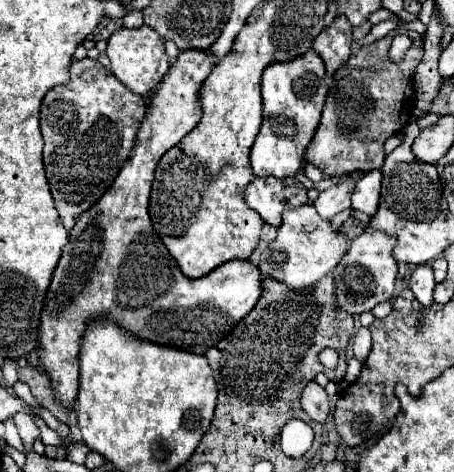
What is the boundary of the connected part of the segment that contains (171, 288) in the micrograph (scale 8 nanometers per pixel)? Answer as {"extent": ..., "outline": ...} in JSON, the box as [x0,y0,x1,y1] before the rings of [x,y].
{"extent":[38,51,262,411],"outline":[[[184,51],[178,55],[178,61],[170,67],[168,75],[158,85],[158,93],[152,99],[152,105],[146,111],[142,127],[136,135],[136,143],[130,151],[128,163],[120,169],[120,175],[114,179],[112,187],[102,195],[102,199],[78,217],[78,223],[70,231],[70,239],[62,249],[62,257],[52,273],[52,281],[46,293],[46,301],[40,315],[38,327],[38,355],[44,371],[50,379],[52,391],[56,393],[56,403],[60,403],[66,411],[70,411],[78,397],[78,357],[84,331],[92,319],[112,319],[130,335],[152,341],[158,345],[182,349],[188,353],[204,355],[210,347],[214,347],[236,323],[252,311],[256,299],[260,297],[260,279],[262,273],[250,261],[228,261],[216,267],[212,273],[192,281],[182,275],[176,261],[170,257],[168,249],[160,241],[160,237],[152,229],[152,221],[148,215],[148,199],[150,187],[154,179],[154,169],[160,157],[174,147],[186,133],[190,133],[200,121],[200,105],[198,105],[198,89],[202,81],[210,75],[212,59],[202,51]]]}

